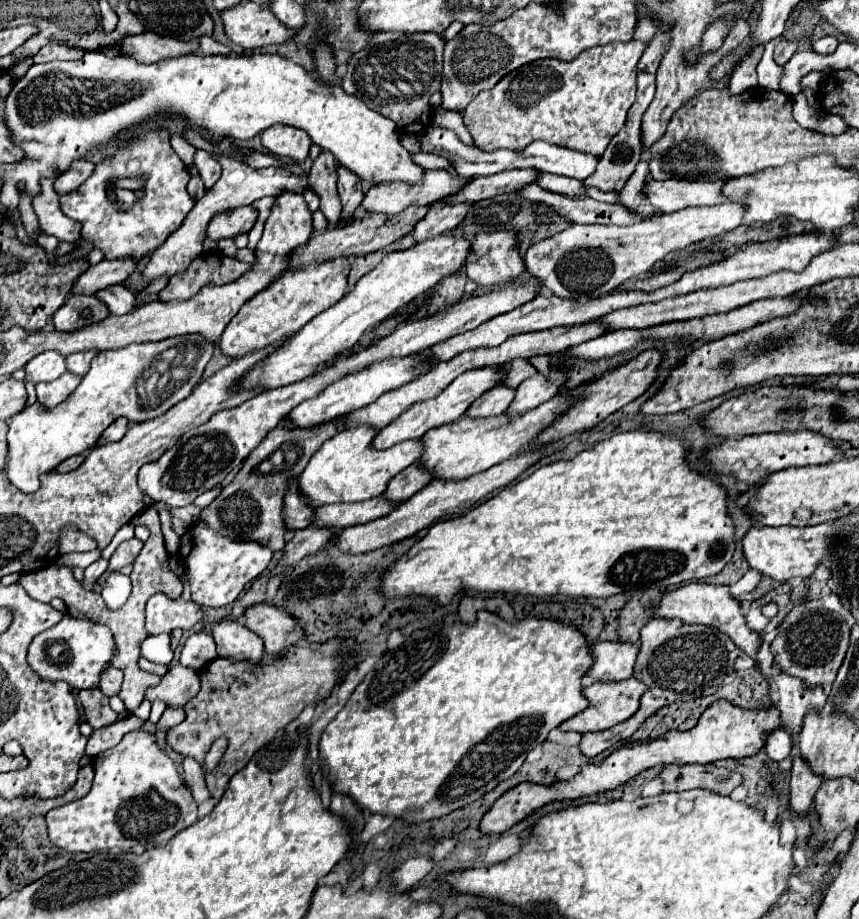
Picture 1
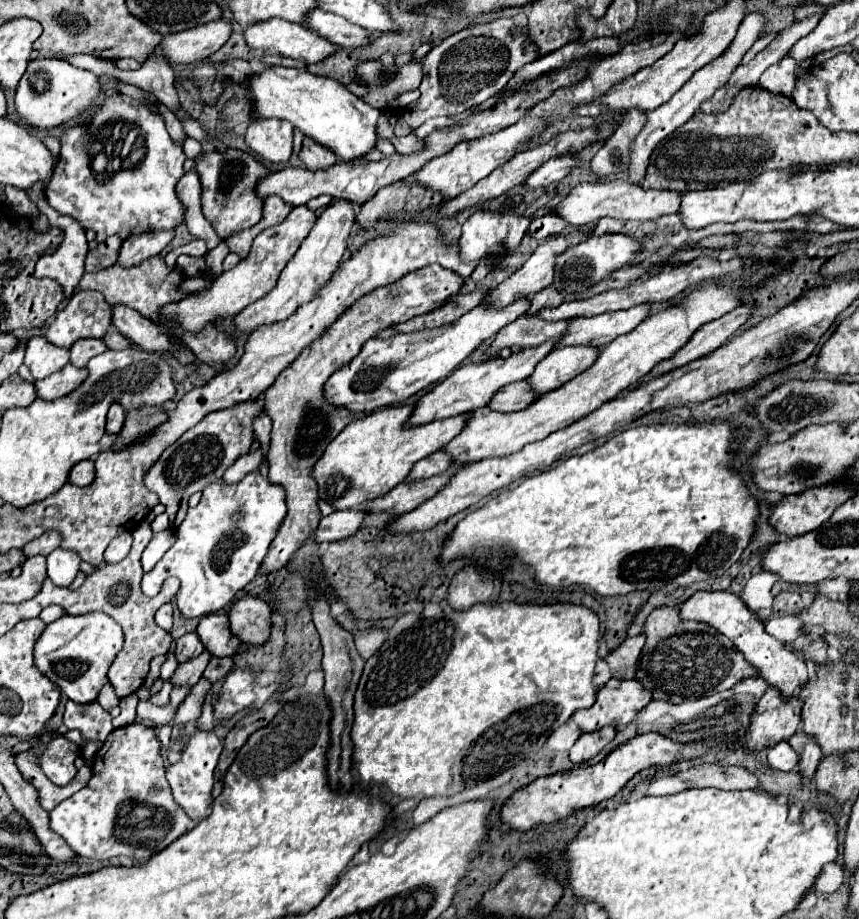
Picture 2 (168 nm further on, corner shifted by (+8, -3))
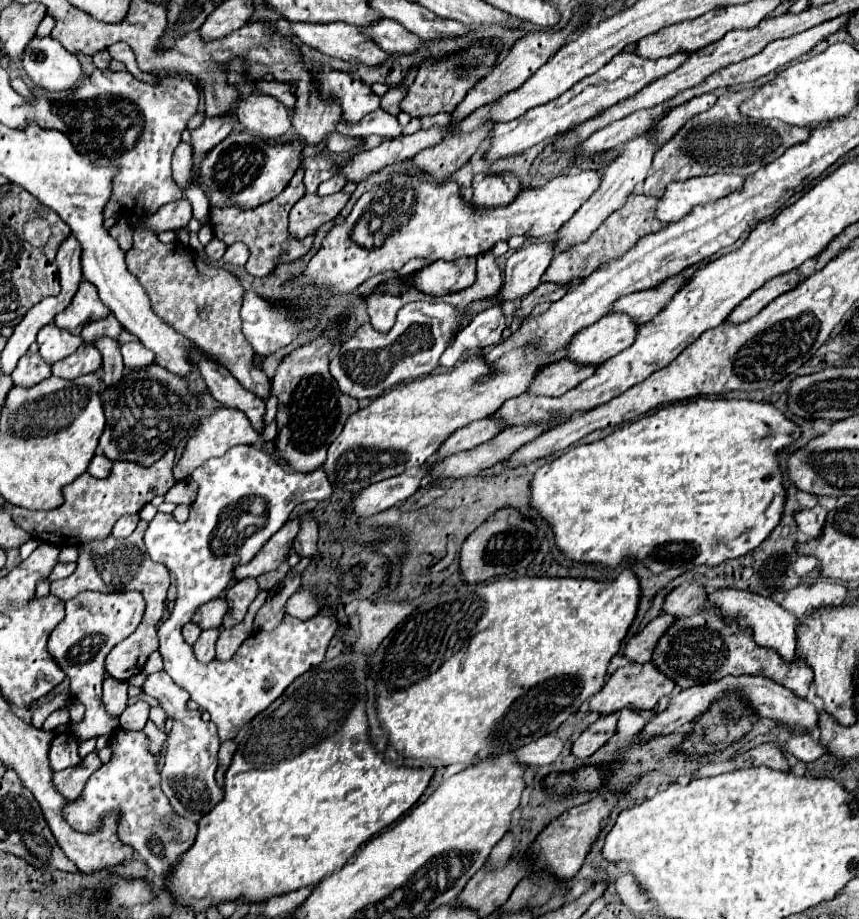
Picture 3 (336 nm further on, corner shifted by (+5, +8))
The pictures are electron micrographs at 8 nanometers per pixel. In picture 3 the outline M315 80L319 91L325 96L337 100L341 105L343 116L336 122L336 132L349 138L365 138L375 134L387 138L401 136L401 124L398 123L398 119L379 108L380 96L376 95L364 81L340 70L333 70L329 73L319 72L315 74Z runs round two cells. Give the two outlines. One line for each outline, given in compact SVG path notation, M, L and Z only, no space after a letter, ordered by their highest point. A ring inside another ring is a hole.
M319 72L315 74L315 80L319 91L339 102L343 116L351 124L379 108L380 96L376 95L368 84L348 72Z
M382 108L372 110L353 124L348 122L345 116L341 116L340 120L336 122L335 130L349 138L365 138L375 134L395 138L402 134L398 119L394 115L382 111Z

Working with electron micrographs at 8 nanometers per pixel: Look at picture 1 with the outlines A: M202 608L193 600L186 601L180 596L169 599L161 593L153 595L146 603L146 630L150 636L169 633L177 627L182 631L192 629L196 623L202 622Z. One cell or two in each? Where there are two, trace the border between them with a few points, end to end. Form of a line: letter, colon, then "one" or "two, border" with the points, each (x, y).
A: one

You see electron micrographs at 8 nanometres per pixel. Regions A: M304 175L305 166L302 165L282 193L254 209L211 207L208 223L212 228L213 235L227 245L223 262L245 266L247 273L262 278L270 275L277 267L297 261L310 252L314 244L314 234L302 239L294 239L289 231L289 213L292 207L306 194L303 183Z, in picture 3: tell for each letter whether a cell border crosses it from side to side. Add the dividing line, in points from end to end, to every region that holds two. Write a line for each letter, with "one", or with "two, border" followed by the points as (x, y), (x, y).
A: two, border (227, 246), (233, 242), (241, 241), (247, 247), (248, 257), (245, 266)

